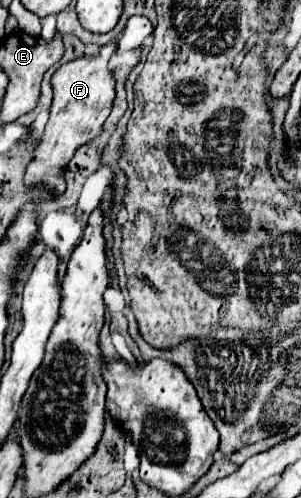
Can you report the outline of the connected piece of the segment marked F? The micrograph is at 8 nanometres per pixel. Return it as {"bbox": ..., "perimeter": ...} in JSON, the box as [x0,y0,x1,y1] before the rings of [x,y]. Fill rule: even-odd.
{"bbox":[27,41,115,193],"perimeter":[[[115,41],[101,47],[101,53],[97,57],[81,57],[71,63],[61,65],[53,77],[53,107],[49,121],[45,125],[45,131],[41,137],[37,137],[39,145],[35,151],[35,159],[27,167],[27,183],[39,185],[45,183],[47,189],[55,189],[57,193],[65,191],[63,179],[59,179],[59,171],[63,171],[63,163],[71,159],[71,155],[81,147],[83,143],[95,139],[103,131],[103,123],[107,121],[111,113],[111,105],[115,99],[115,79],[111,71],[107,69],[109,57],[115,51]]]}

